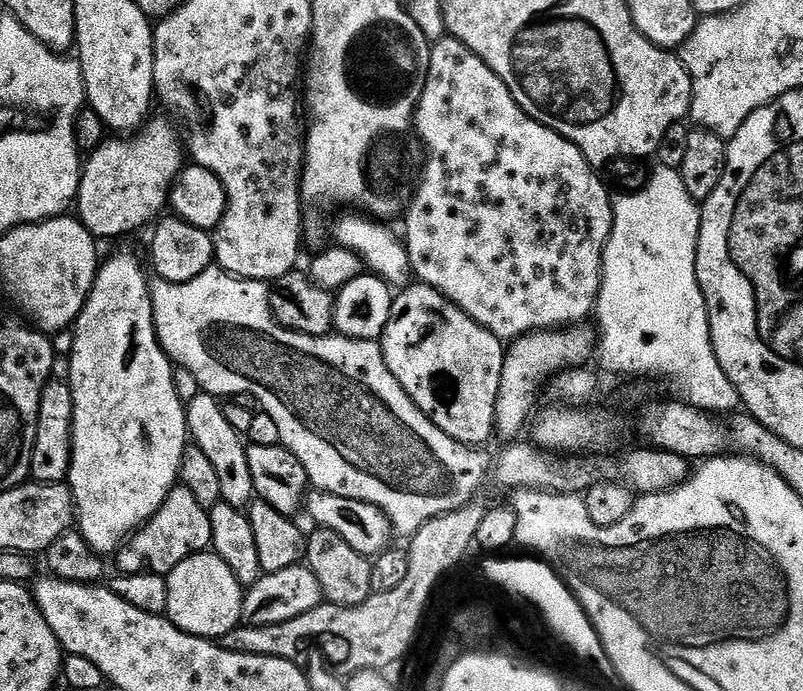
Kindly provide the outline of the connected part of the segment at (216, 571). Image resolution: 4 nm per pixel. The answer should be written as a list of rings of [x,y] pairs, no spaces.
[[[223,562],[216,564],[204,564],[188,580],[184,592],[182,588],[182,599],[178,609],[178,627],[184,632],[189,632],[192,636],[203,636],[206,640],[213,642],[223,641],[223,636],[228,636],[244,620],[244,592],[245,585],[240,583],[238,577],[232,573],[230,566]]]

